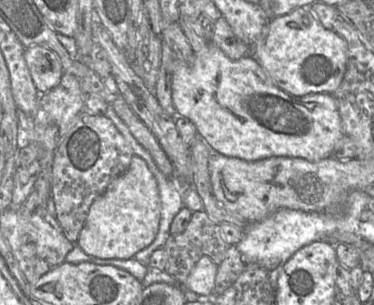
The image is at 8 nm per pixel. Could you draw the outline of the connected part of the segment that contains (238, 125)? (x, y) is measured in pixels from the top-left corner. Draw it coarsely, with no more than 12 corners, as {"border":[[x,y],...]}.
{"border":[[210,41],[174,59],[172,101],[216,152],[316,162],[332,94],[291,96]]}

